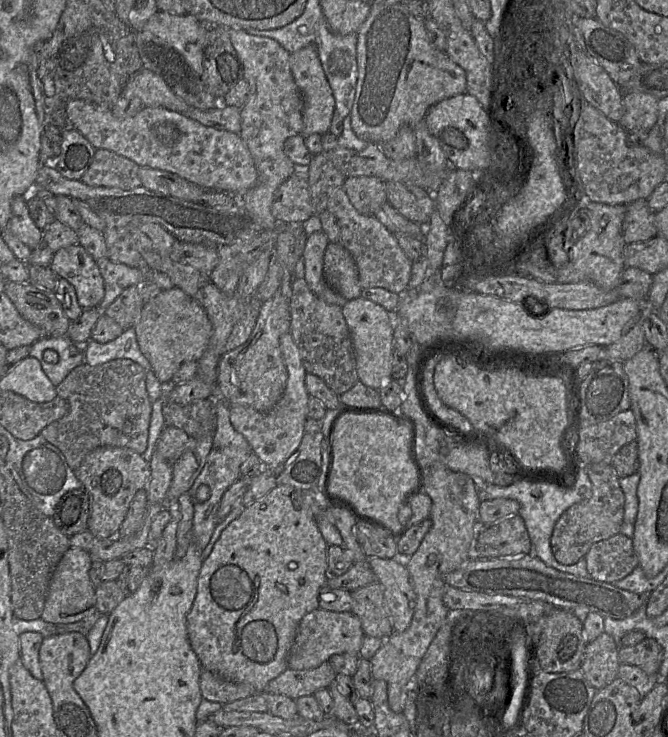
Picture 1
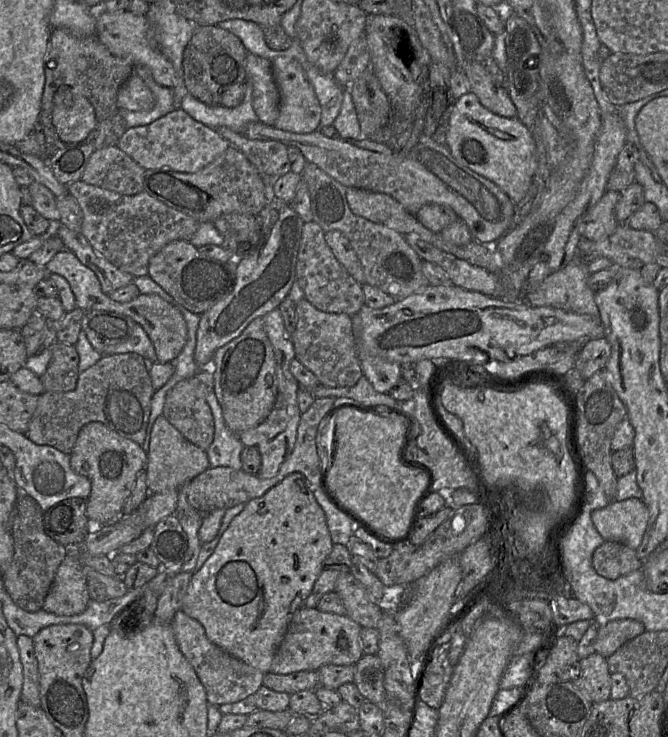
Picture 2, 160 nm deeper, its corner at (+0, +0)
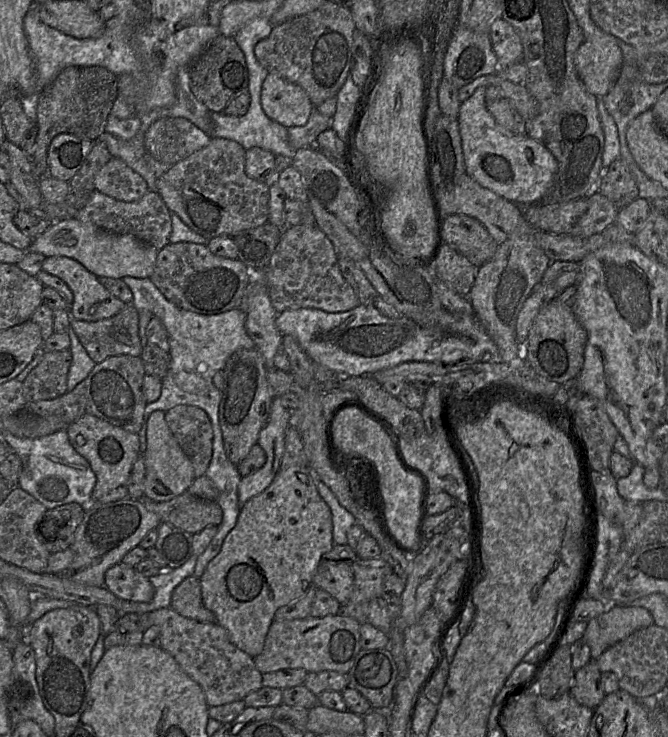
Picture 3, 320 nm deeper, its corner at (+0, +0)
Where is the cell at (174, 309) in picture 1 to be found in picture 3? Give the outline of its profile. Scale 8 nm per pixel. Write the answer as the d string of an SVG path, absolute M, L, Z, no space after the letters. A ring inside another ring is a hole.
M49 256L45 258L42 269L61 278L71 288L74 294L74 301L70 307L72 319L98 321L115 316L126 306L124 301L114 296L101 283L99 277L89 271L76 259L66 256Z

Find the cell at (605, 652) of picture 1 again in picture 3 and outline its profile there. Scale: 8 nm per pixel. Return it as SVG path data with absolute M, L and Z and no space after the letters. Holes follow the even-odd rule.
M591 660L574 672L570 695L581 705L595 709L606 696L603 690L602 672L596 660Z

